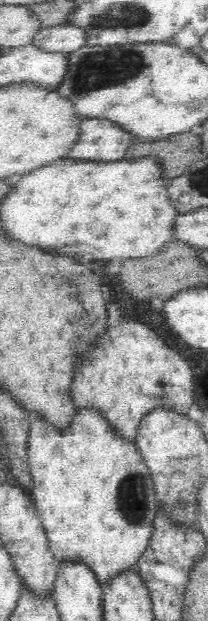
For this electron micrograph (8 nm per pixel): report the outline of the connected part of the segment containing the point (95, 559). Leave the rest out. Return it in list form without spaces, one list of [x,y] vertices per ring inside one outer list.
[[[88,405],[87,408],[79,408],[77,416],[73,418],[73,424],[69,424],[65,430],[57,430],[53,424],[49,424],[45,416],[41,412],[33,412],[29,422],[29,432],[27,432],[27,456],[30,468],[30,475],[33,481],[33,486],[29,490],[29,495],[37,509],[38,517],[41,519],[44,526],[51,552],[54,557],[61,560],[82,560],[83,563],[91,566],[95,570],[95,577],[98,578],[99,583],[103,584],[105,581],[111,580],[115,577],[120,569],[129,569],[137,567],[139,556],[143,554],[143,550],[147,548],[149,538],[153,528],[153,520],[155,512],[158,508],[158,498],[154,489],[154,484],[149,472],[146,460],[143,458],[141,452],[136,447],[135,440],[127,440],[121,433],[117,433],[114,425],[102,415],[101,409],[95,408],[94,405]]]

